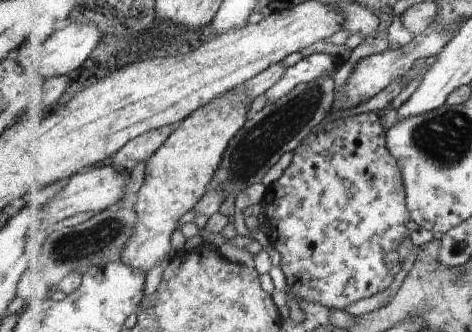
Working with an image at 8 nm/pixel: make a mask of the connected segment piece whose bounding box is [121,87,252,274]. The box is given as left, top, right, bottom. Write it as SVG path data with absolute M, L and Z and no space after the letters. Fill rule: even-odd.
M244 87L214 98L178 123L164 145L148 160L144 182L137 192L134 206L138 212L137 224L121 255L121 261L126 265L147 274L155 264L170 258L173 253L171 236L179 224L177 220L181 220L189 210L194 210L207 194L229 143L248 121L251 101Z

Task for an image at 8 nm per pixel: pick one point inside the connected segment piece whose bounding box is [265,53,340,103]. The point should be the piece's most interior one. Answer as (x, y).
(307, 70)

